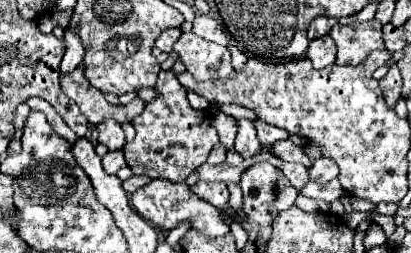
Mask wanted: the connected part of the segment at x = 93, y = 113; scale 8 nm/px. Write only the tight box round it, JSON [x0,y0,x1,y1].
[60,65,146,125]

